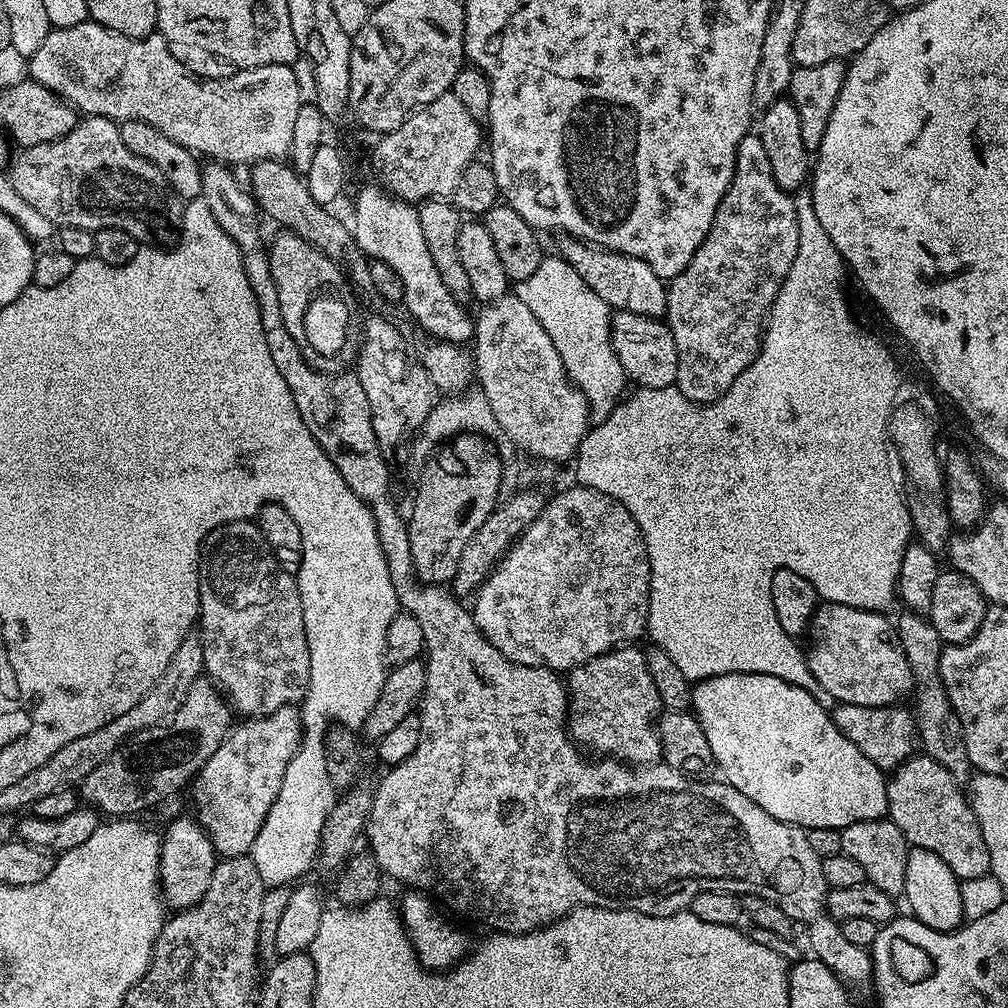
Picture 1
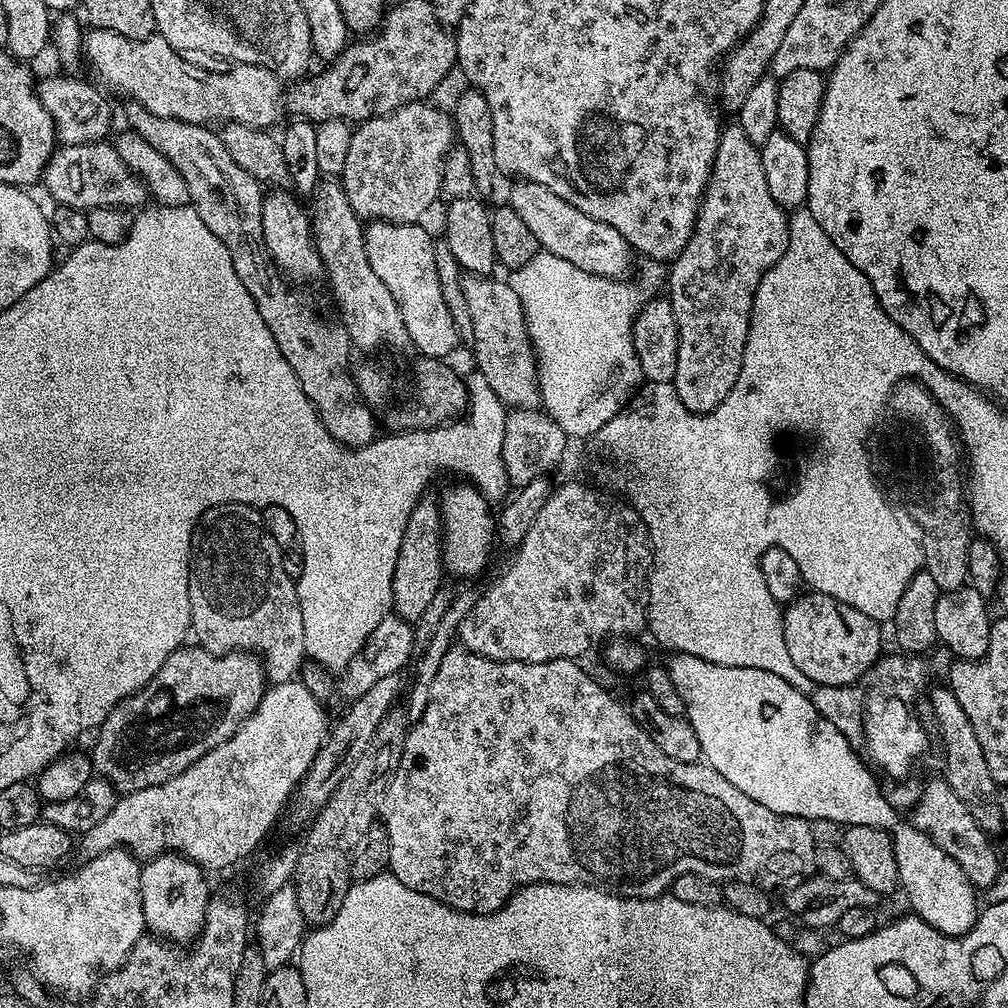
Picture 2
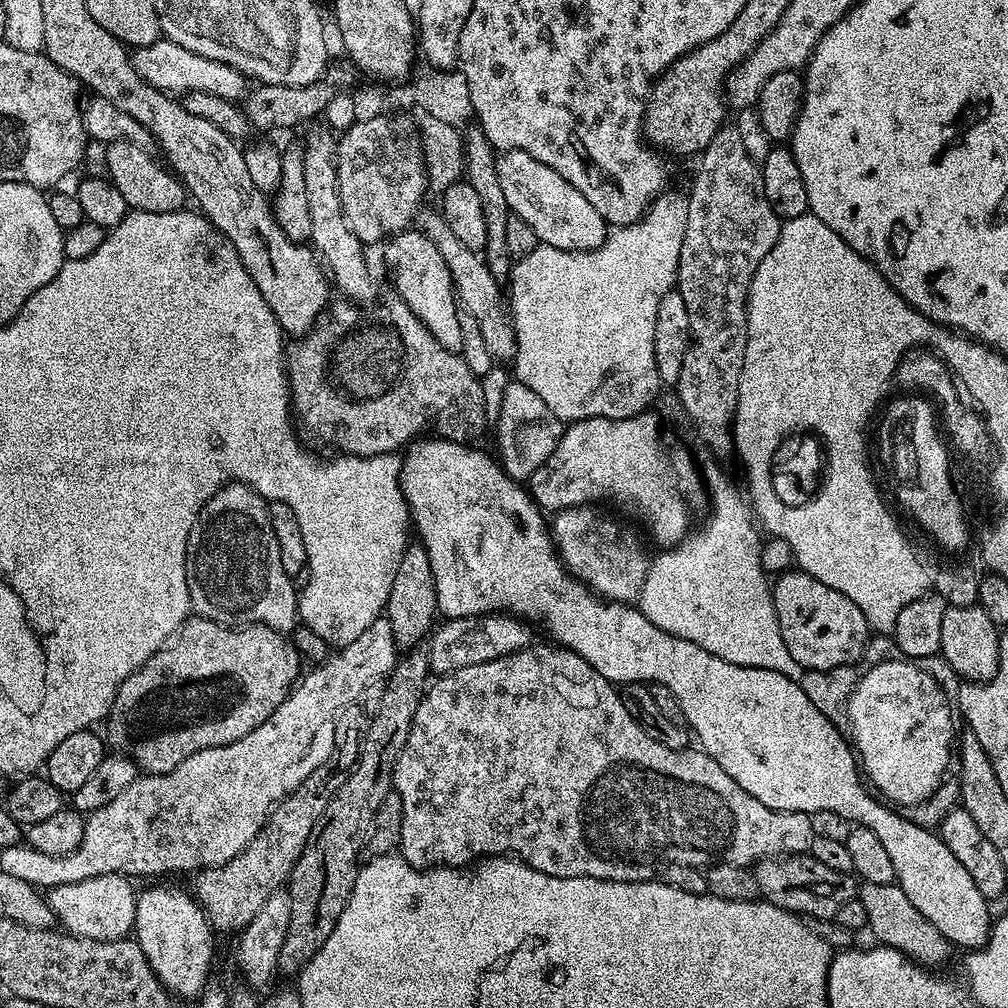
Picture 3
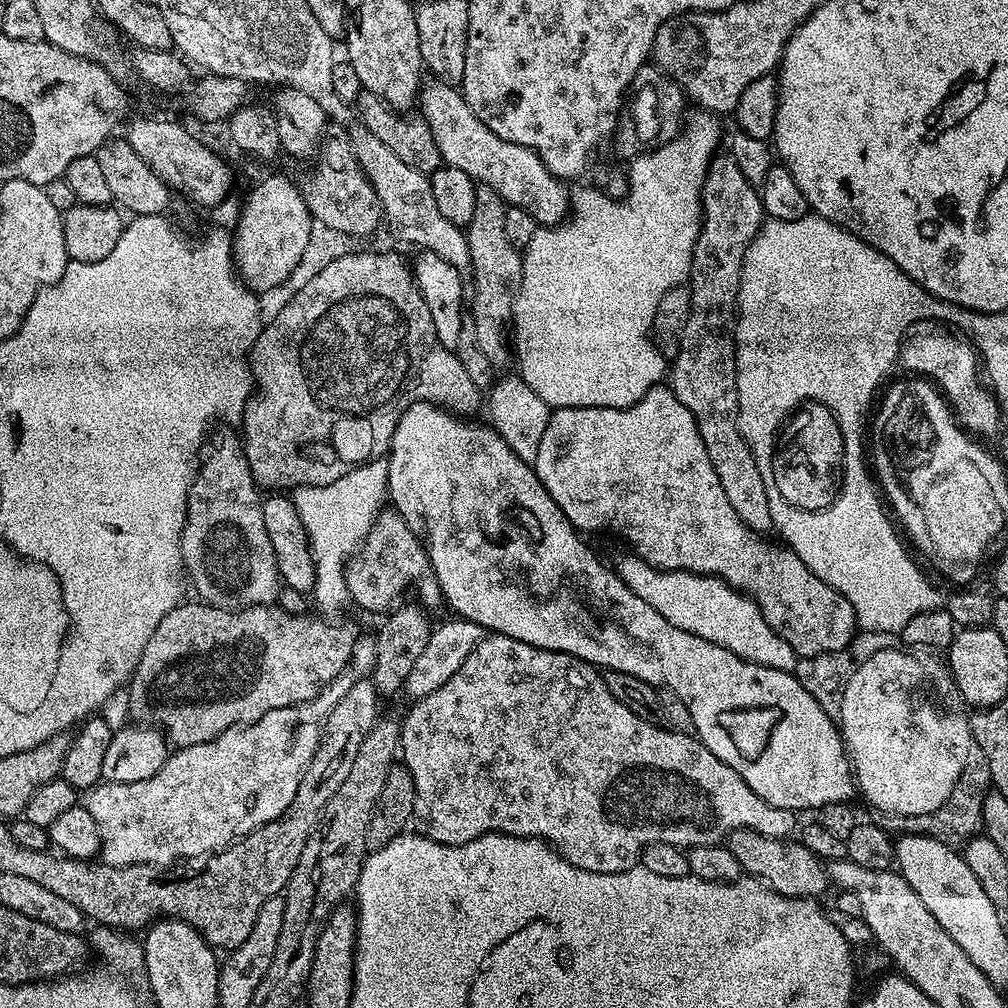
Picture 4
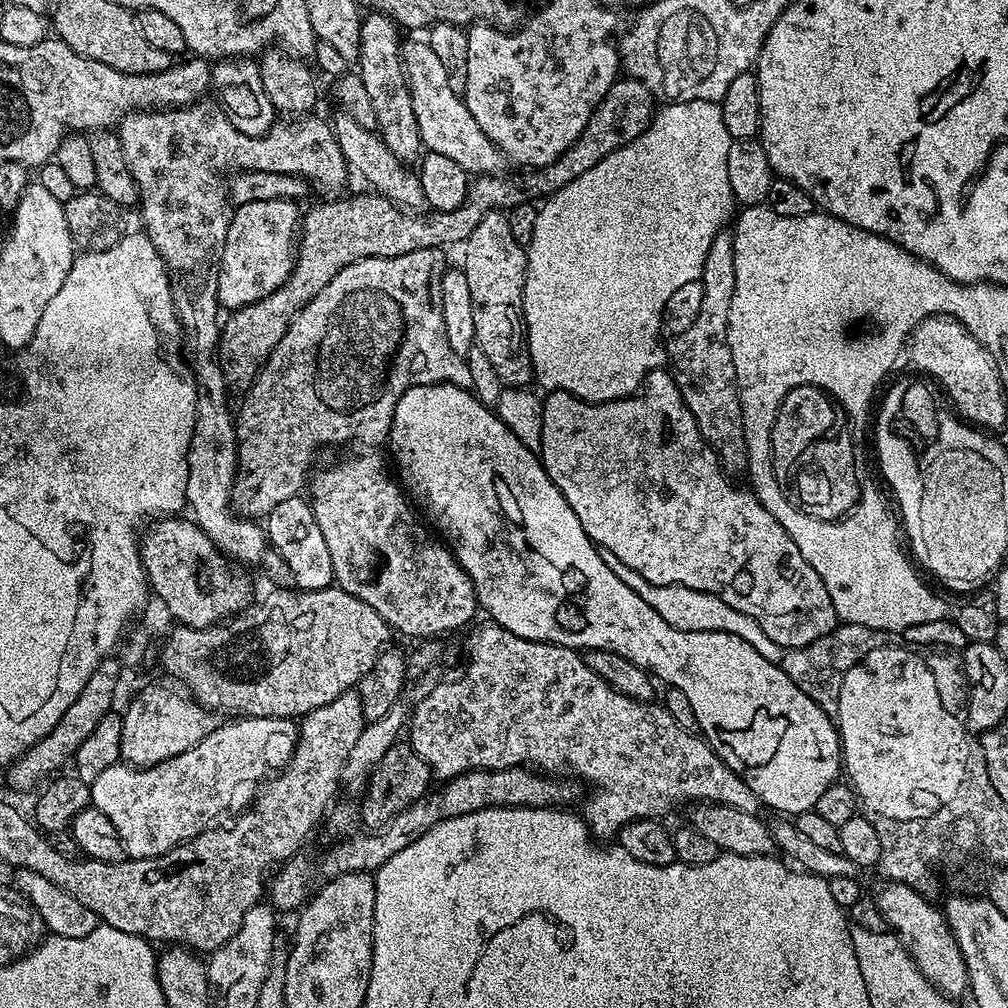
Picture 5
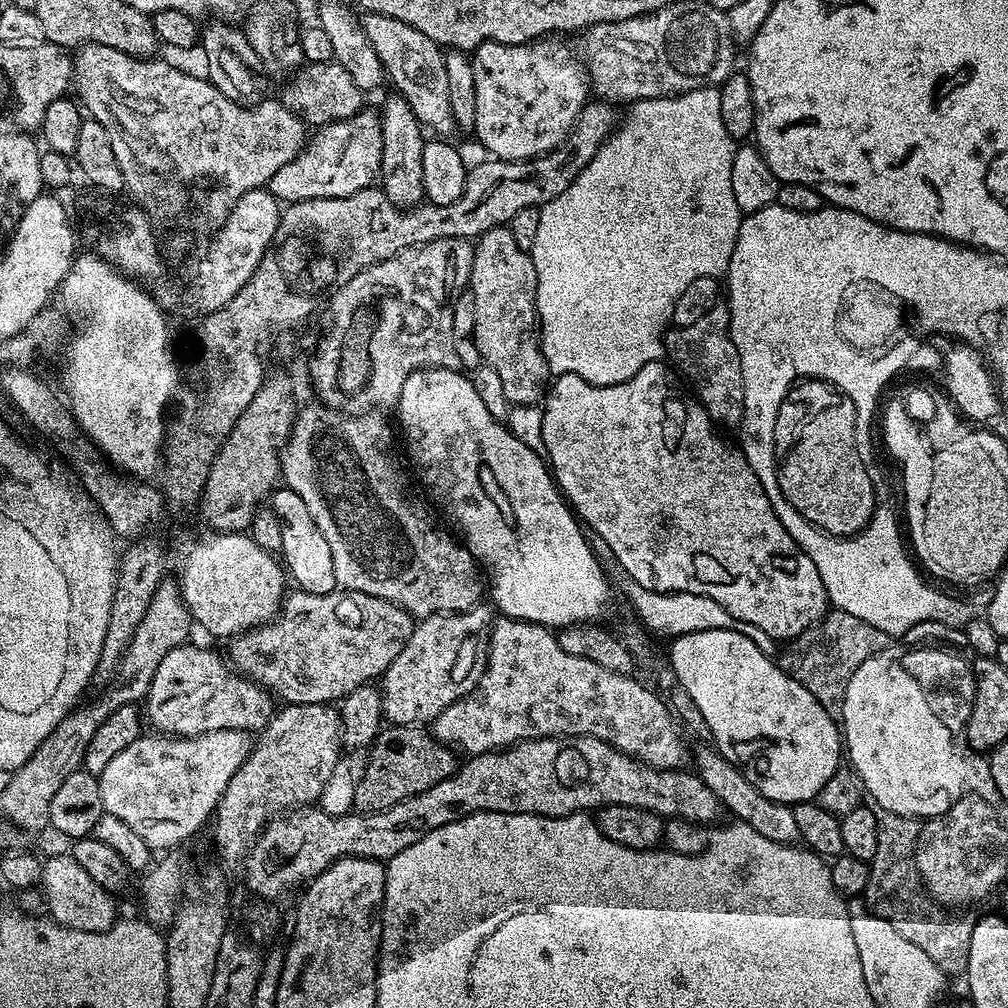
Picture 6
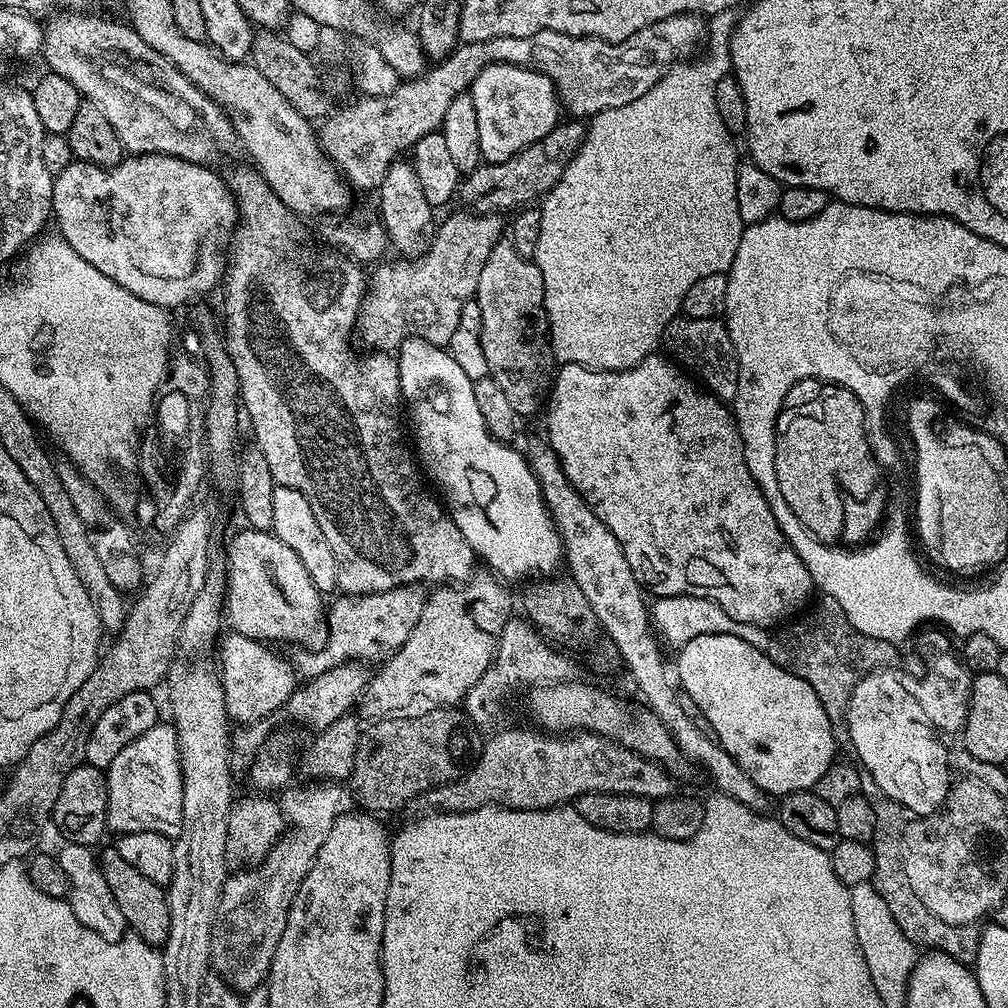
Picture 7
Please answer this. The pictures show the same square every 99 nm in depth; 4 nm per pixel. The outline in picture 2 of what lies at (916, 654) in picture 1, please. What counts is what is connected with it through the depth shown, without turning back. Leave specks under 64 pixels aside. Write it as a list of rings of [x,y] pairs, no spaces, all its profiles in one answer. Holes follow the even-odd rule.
[[[941,686],[928,696],[928,708],[932,711],[932,720],[940,731],[940,744],[944,747],[944,772],[942,779],[962,798],[962,803],[970,814],[974,814],[974,822],[982,826],[989,834],[997,834],[1004,828],[1006,817],[1002,814],[1001,789],[998,787],[994,774],[990,774],[990,766],[986,766],[986,754],[982,754],[982,745],[974,735],[974,726],[970,726],[970,718],[966,718],[966,710],[954,698],[951,688]]]

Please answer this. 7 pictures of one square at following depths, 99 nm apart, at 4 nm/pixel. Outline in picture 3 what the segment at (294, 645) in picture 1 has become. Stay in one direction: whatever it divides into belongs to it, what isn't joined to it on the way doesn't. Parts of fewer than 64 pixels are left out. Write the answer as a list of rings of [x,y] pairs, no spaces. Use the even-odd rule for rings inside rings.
[[[229,482],[223,488],[217,490],[211,498],[204,503],[194,526],[190,530],[188,539],[188,549],[186,550],[186,582],[188,583],[188,593],[192,599],[192,612],[197,616],[204,616],[208,620],[213,620],[216,624],[225,626],[243,626],[246,624],[265,624],[268,628],[273,628],[275,632],[285,634],[291,633],[298,624],[298,588],[293,577],[282,570],[282,558],[278,555],[278,538],[274,538],[274,530],[270,526],[268,517],[269,501],[263,500],[260,495],[253,490],[249,484],[238,484]]]

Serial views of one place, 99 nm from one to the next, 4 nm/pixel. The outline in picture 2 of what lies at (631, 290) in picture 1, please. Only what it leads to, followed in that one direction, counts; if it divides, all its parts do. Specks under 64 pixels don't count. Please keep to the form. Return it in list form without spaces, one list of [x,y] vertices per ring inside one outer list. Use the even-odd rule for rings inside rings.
[[[520,180],[512,188],[507,203],[526,222],[526,226],[538,238],[543,251],[554,254],[558,258],[566,258],[566,262],[578,266],[578,270],[586,270],[590,274],[605,276],[611,280],[627,277],[628,267],[632,264],[634,249],[631,244],[614,230],[614,226],[606,226],[606,222],[598,222],[590,218],[590,214],[582,214],[570,202],[558,198],[546,186],[535,184],[529,180]]]

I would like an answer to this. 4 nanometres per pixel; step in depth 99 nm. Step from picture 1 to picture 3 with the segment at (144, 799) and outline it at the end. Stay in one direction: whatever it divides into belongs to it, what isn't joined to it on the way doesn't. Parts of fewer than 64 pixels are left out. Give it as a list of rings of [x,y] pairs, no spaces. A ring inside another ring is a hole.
[[[193,615],[184,621],[184,625],[176,631],[175,636],[163,648],[160,648],[150,659],[146,660],[142,667],[131,672],[126,678],[126,682],[122,682],[116,700],[112,703],[112,708],[106,717],[106,725],[108,724],[108,732],[106,731],[107,747],[113,753],[123,754],[129,760],[133,760],[141,773],[149,776],[166,774],[170,770],[174,770],[174,766],[186,762],[186,758],[190,758],[190,754],[198,754],[198,750],[217,748],[218,746],[226,746],[230,742],[238,742],[238,738],[246,738],[246,734],[250,734],[250,730],[262,726],[262,722],[266,722],[270,718],[270,714],[274,714],[274,710],[278,710],[278,706],[282,706],[282,702],[292,691],[293,684],[300,679],[302,675],[300,664],[302,665],[302,657],[285,633],[275,632],[273,628],[268,628],[265,624],[225,626],[216,624],[204,616]]]

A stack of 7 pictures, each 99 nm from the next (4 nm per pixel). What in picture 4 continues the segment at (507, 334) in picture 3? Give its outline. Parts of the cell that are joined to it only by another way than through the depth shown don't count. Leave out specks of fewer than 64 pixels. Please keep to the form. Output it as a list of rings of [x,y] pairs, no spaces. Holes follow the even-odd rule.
[[[362,123],[351,129],[350,139],[360,169],[378,194],[380,211],[386,224],[389,224],[408,244],[417,244],[417,249],[438,254],[438,258],[446,258],[454,270],[462,274],[471,269],[470,246],[465,229],[459,224],[449,222],[441,212],[434,198],[432,181],[427,175],[414,166],[406,166],[402,158],[397,158],[387,146]]]

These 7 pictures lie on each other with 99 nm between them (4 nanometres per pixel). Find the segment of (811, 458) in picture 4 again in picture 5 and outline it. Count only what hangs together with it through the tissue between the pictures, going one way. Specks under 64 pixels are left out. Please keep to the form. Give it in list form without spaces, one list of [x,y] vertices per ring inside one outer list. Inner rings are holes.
[[[809,384],[792,388],[790,394],[782,402],[778,414],[774,418],[774,426],[770,434],[772,443],[772,475],[777,480],[787,481],[793,475],[794,469],[805,459],[811,445],[817,440],[823,440],[836,424],[838,408],[831,395]]]

